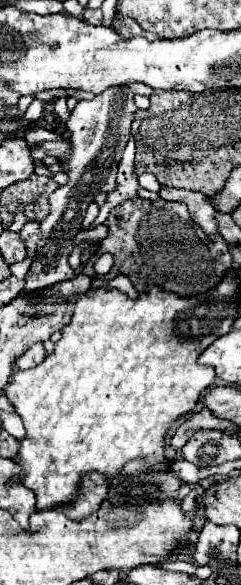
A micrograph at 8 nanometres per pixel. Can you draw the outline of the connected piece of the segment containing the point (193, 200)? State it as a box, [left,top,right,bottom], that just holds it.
[159,186,217,234]

